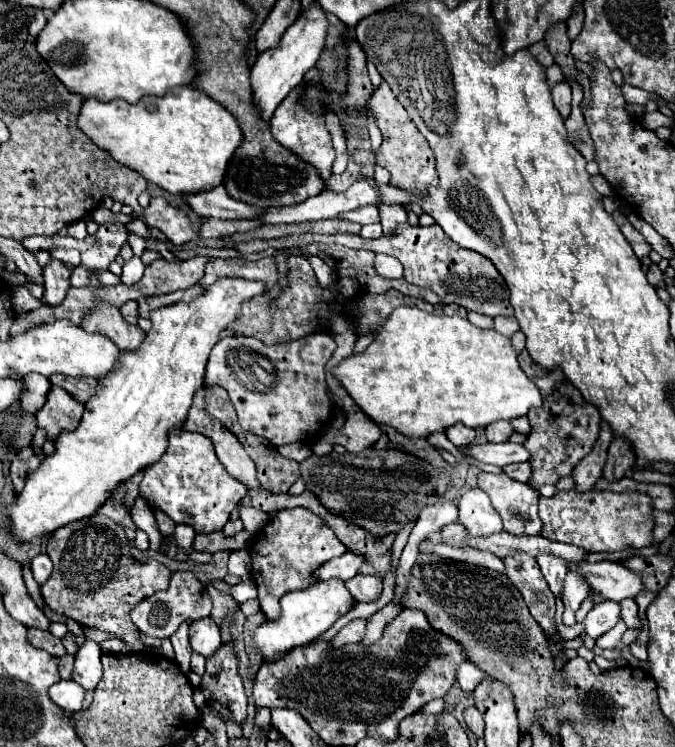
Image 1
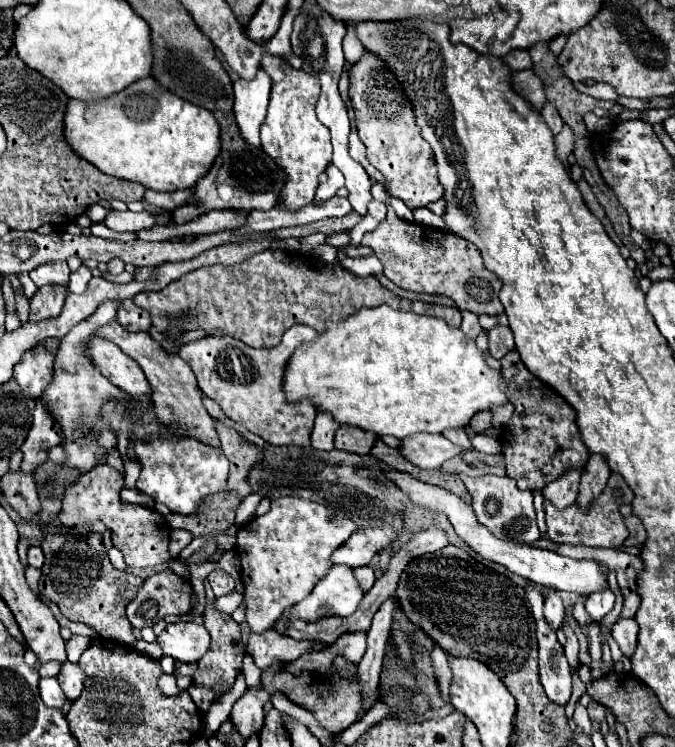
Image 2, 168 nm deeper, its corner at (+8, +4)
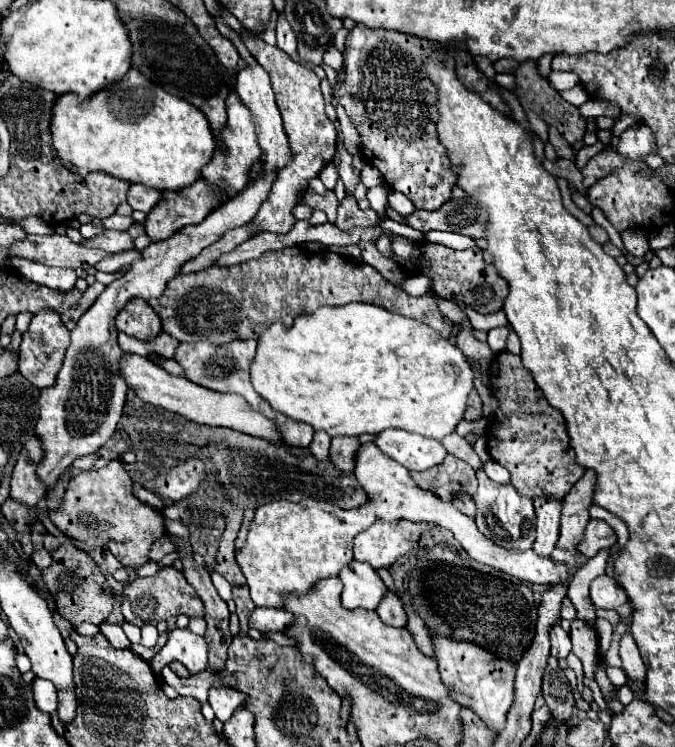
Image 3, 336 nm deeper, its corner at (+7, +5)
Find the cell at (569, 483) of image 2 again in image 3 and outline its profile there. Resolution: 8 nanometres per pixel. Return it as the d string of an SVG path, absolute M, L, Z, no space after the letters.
M537 497L533 499L537 513L537 539L533 551L537 555L551 555L559 537L559 519L561 519L561 501Z

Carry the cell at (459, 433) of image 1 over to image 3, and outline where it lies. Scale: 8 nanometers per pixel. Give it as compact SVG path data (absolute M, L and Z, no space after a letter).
M451 433L449 437L443 437L441 443L445 445L447 453L461 459L461 461L467 461L475 471L479 471L483 465L481 465L481 459L477 457L477 453L473 451L473 447L467 443L465 437L459 437L457 433Z

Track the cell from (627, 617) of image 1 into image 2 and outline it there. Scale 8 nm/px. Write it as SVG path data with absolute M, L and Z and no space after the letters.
M618 618L616 624L612 626L612 636L616 638L620 650L624 652L624 656L632 656L636 650L636 636L638 636L638 624L634 622L634 618Z

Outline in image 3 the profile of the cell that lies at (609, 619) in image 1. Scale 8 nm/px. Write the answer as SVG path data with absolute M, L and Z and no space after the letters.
M599 575L591 583L591 601L601 609L617 609L627 603L627 593L609 575Z

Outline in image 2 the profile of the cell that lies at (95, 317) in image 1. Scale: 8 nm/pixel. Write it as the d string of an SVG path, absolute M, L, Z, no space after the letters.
M112 320L108 326L100 326L100 330L96 330L96 336L114 342L124 354L128 354L142 366L142 372L146 374L152 386L152 404L156 410L156 418L160 418L160 422L176 422L176 426L184 426L184 430L188 430L192 438L212 446L214 450L222 450L218 432L214 428L214 420L202 404L202 392L198 388L196 376L192 374L192 368L180 356L170 358L168 354L164 354L158 342L150 338L148 332L124 330L116 320Z

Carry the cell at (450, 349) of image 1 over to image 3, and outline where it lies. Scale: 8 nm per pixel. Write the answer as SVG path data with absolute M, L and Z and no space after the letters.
M347 303L345 307L319 307L311 315L297 317L291 327L273 323L265 329L257 339L251 385L277 413L309 423L315 431L325 431L331 437L405 429L423 437L443 439L463 419L467 397L473 389L473 371L463 351L431 327L371 303Z

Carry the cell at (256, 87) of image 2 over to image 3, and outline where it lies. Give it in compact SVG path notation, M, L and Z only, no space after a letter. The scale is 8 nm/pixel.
M235 91L229 93L225 103L227 103L227 125L215 137L217 147L213 159L205 165L205 169L201 169L201 177L205 177L205 181L209 181L211 185L217 185L217 189L229 191L229 197L233 197L245 189L245 177L249 173L249 165L253 165L253 161L261 157L261 149L257 145L251 113L249 109L245 109L239 95Z

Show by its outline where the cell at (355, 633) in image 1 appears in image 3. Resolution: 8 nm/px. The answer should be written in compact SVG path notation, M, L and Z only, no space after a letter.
M163 667L161 671L161 677L167 685L171 685L179 695L185 695L185 697L195 697L199 703L207 703L207 691L209 687L215 683L215 685L221 685L223 681L219 679L217 673L199 673L199 675L189 675L189 677L177 677L169 667Z

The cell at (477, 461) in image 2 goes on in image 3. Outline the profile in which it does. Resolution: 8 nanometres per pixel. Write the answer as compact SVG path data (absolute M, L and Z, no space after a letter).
M447 455L441 465L427 471L411 473L411 479L421 489L429 489L443 501L451 503L461 492L471 496L476 492L478 481L474 475L475 471L465 461L459 461L457 457Z

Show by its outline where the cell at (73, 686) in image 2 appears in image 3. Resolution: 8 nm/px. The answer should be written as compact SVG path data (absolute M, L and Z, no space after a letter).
M65 689L65 691L59 691L59 721L63 725L67 725L69 721L73 721L75 717L75 693L71 689Z

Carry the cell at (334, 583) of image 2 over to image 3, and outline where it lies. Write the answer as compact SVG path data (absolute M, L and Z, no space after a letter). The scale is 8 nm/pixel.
M351 561L345 565L339 573L339 579L343 581L345 589L341 595L341 603L347 609L367 609L373 611L381 603L381 599L387 593L387 587L383 585L381 577L369 563Z

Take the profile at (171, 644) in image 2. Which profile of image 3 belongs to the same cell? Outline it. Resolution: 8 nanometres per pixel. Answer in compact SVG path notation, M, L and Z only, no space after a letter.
M173 629L165 647L153 657L151 668L155 674L171 661L181 661L191 675L201 673L207 667L207 643L201 635L189 629Z

